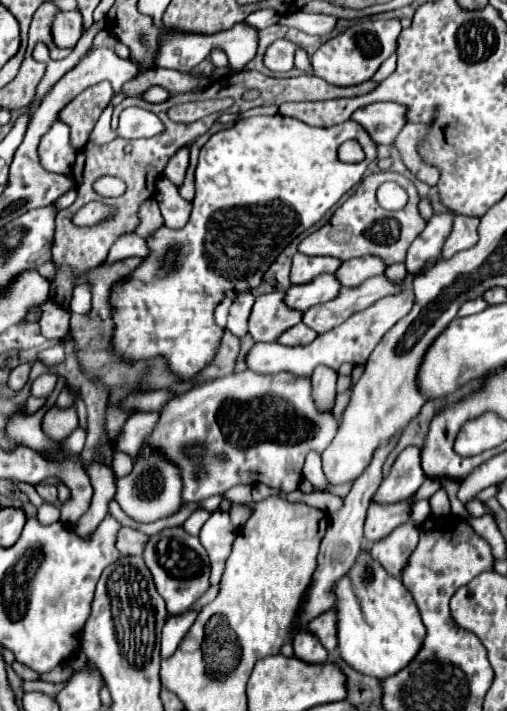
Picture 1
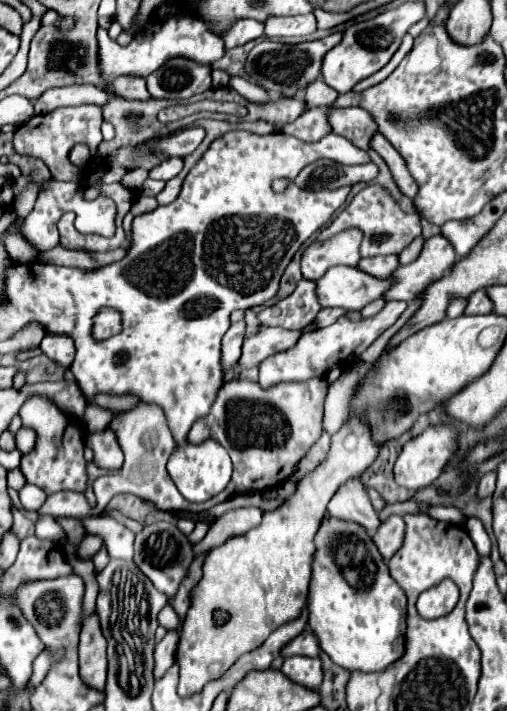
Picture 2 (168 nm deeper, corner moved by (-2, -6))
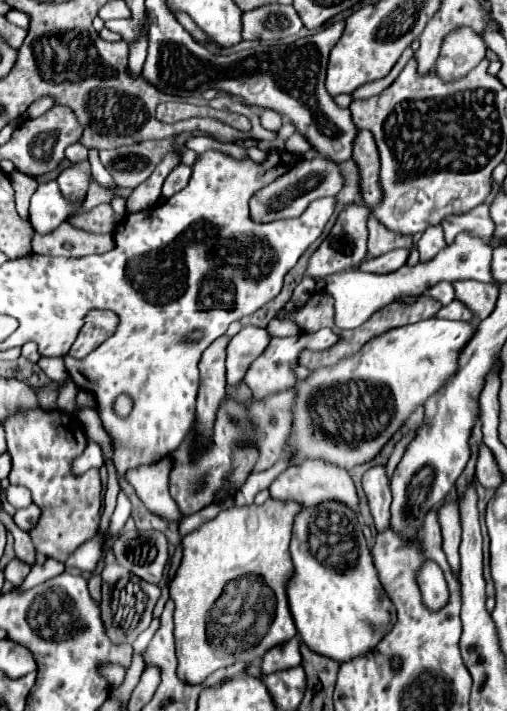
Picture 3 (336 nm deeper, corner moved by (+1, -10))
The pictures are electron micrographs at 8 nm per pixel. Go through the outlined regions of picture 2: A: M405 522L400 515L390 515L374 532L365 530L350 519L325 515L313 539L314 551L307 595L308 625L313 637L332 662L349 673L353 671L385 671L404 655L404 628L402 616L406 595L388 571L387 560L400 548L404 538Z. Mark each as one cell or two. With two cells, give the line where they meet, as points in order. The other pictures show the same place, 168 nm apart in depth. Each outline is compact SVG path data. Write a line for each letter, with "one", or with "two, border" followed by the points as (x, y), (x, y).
A: two, border (372, 532), (370, 535), (371, 540), (379, 554), (386, 561)

